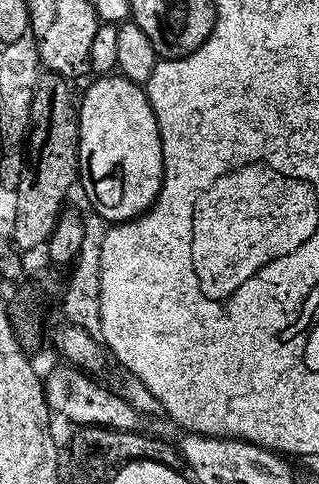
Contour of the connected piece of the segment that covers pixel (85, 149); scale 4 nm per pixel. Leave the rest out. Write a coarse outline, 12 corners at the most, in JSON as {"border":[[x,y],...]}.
{"border":[[104,74],[79,97],[91,211],[132,220],[164,176],[147,91]]}

